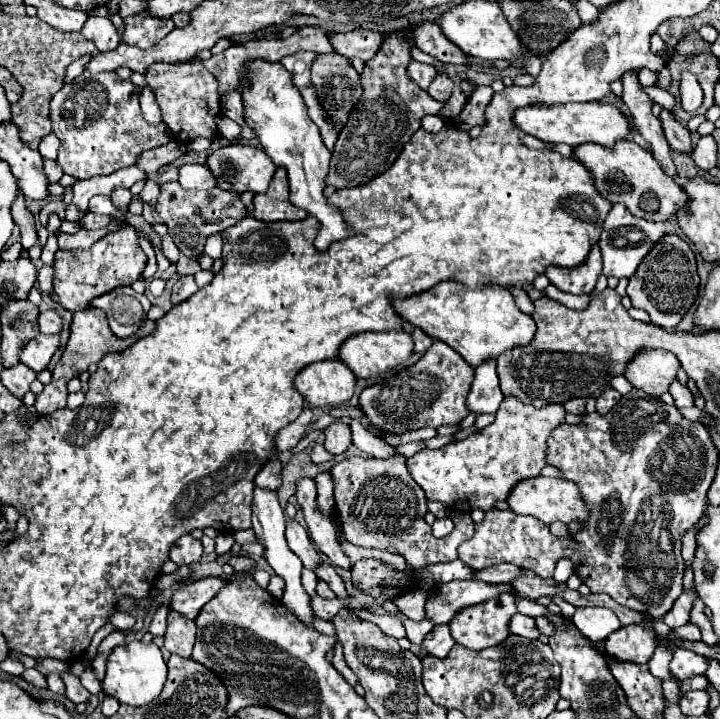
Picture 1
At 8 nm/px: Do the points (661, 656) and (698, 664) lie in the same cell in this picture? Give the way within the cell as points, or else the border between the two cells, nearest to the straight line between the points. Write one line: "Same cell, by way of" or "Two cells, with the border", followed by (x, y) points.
Two cells, with the border (673, 656), (671, 658), (671, 663), (669, 664), (670, 671), (672, 675), (676, 677), (676, 679), (679, 679), (682, 682)

